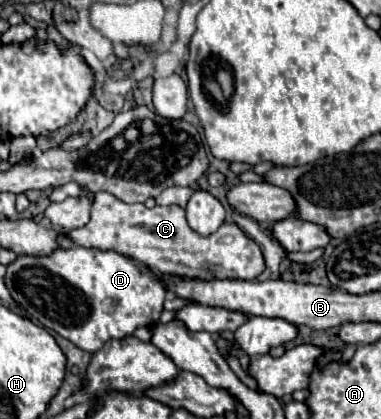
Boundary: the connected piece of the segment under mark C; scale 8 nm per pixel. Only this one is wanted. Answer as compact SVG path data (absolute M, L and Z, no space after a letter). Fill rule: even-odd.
M97 192L93 198L91 220L83 228L61 232L63 238L99 250L117 250L159 274L171 274L191 280L255 280L265 270L261 248L237 226L223 222L211 236L199 236L189 228L185 210L181 206L155 206L127 204L109 192Z

